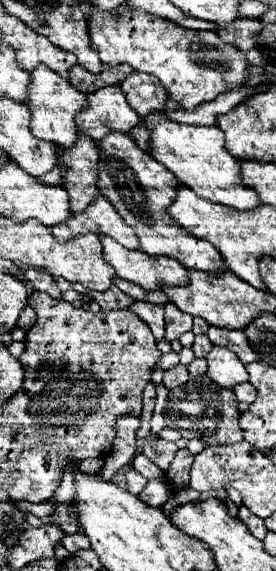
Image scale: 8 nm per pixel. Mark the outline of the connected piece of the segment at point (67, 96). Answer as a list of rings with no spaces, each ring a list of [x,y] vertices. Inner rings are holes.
[[[39,64],[31,70],[31,82],[29,82],[29,96],[27,106],[31,112],[31,132],[47,142],[59,144],[59,146],[73,146],[77,138],[77,126],[75,126],[75,114],[81,104],[85,104],[85,94],[73,88],[65,78],[61,78],[57,72],[53,72],[49,66]]]

